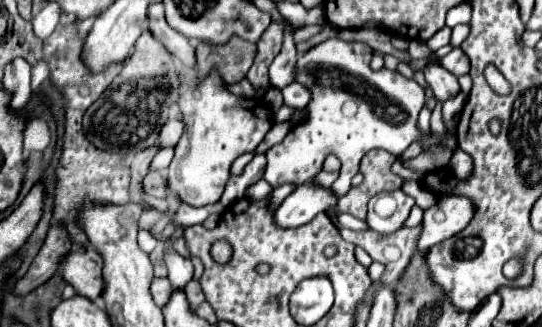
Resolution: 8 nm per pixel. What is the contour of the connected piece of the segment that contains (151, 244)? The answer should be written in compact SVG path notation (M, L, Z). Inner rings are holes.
M139 230L139 246L141 246L141 250L145 250L149 254L155 250L157 238L149 230Z

